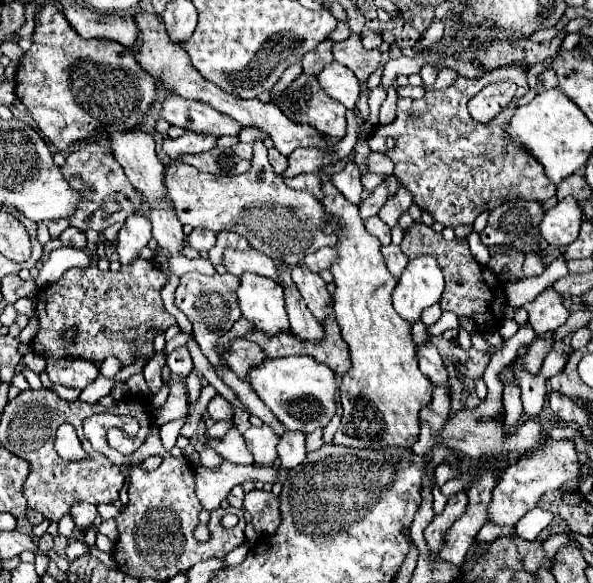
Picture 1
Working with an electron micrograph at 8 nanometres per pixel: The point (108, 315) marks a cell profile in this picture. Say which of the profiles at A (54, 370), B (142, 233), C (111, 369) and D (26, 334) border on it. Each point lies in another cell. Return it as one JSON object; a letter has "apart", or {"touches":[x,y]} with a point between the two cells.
{"A":{"touches":[71,356]},"B":{"touches":[131,262]},"C":{"touches":[115,357]},"D":{"touches":[37,330]}}

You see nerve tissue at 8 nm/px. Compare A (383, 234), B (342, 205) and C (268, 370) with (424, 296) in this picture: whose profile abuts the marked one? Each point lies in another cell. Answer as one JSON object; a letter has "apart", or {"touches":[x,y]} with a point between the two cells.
{"A":"apart","B":{"touches":[394,307]},"C":"apart"}

